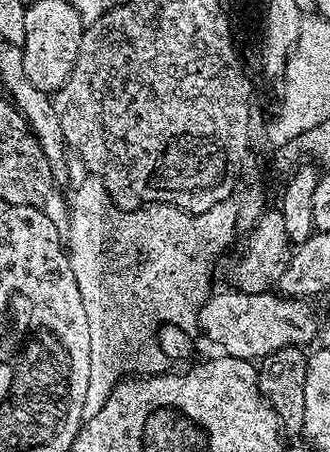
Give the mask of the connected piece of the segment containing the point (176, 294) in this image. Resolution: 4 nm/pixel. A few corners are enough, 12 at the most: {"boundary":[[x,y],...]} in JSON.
{"boundary":[[97,177],[71,196],[65,251],[89,322],[83,418],[156,335],[199,332],[234,199],[125,212]]}

